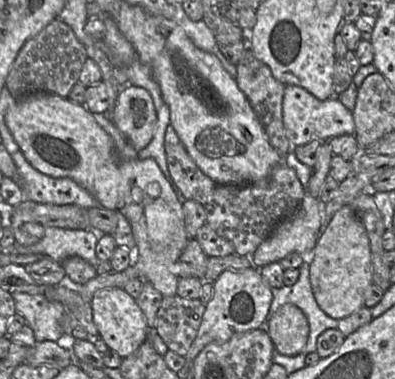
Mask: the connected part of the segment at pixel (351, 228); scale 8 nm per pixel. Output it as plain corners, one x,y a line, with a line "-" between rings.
350,205
334,214
307,259
314,298
328,316
339,320
365,306
366,290
373,284
370,243
365,226

